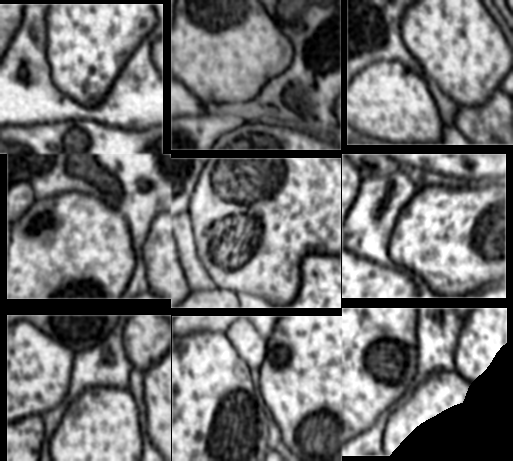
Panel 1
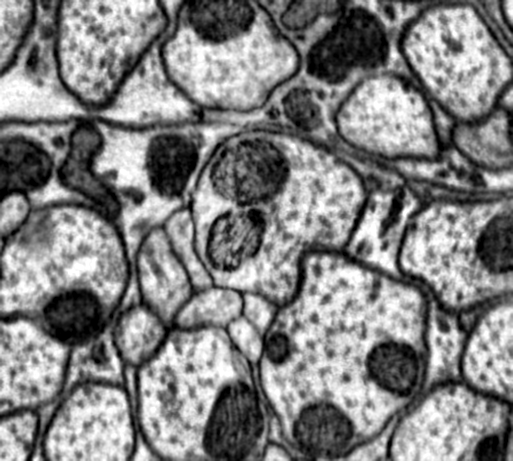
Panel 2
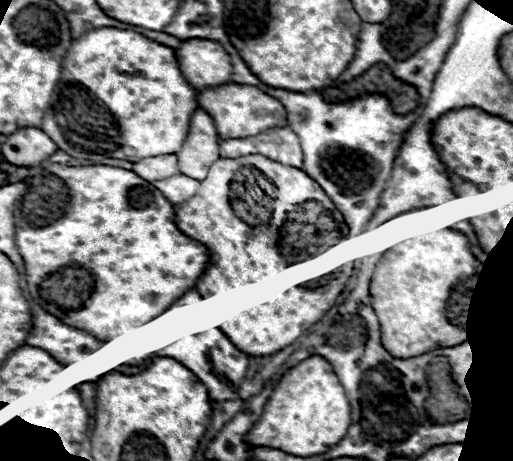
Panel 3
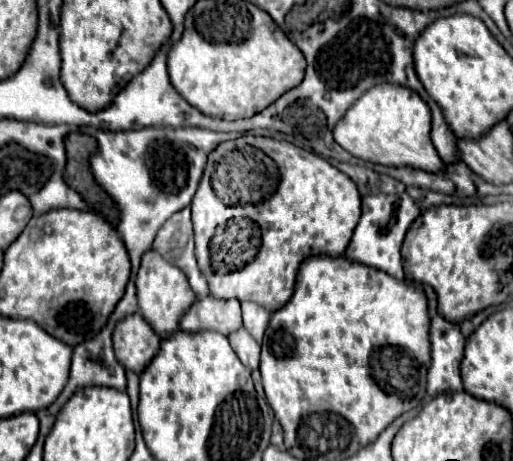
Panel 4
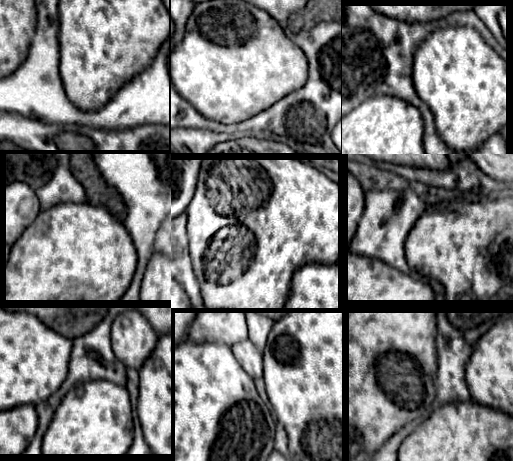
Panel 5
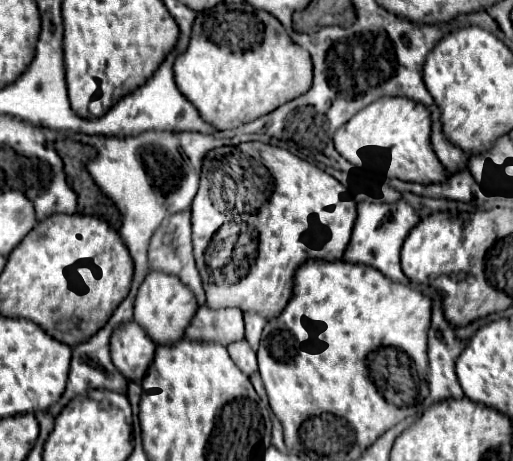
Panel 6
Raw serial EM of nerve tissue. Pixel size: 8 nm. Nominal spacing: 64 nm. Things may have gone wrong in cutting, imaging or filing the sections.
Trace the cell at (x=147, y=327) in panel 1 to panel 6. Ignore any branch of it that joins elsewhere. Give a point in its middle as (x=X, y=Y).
(x=133, y=351)

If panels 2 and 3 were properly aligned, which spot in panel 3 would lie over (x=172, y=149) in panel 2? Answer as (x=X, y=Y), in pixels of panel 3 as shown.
(x=362, y=178)

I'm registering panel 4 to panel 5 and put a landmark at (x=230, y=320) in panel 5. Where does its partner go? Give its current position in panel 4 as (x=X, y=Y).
(x=226, y=315)

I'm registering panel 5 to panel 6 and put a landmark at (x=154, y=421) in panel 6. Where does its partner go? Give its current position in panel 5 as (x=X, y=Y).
(x=153, y=413)

